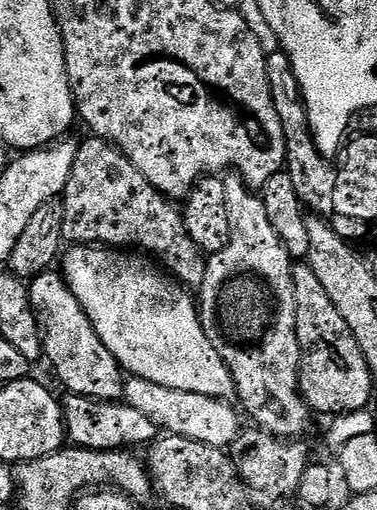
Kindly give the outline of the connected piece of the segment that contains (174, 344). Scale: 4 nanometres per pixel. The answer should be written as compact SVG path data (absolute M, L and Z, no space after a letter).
M75 245L64 254L64 277L72 296L80 300L80 308L96 328L96 336L112 352L112 356L127 375L164 384L164 388L180 388L180 392L212 396L227 400L235 397L234 378L220 360L220 352L212 348L212 340L202 327L199 303L189 289L171 276L161 265L153 266L149 257L138 252L123 252L118 248L91 248Z

